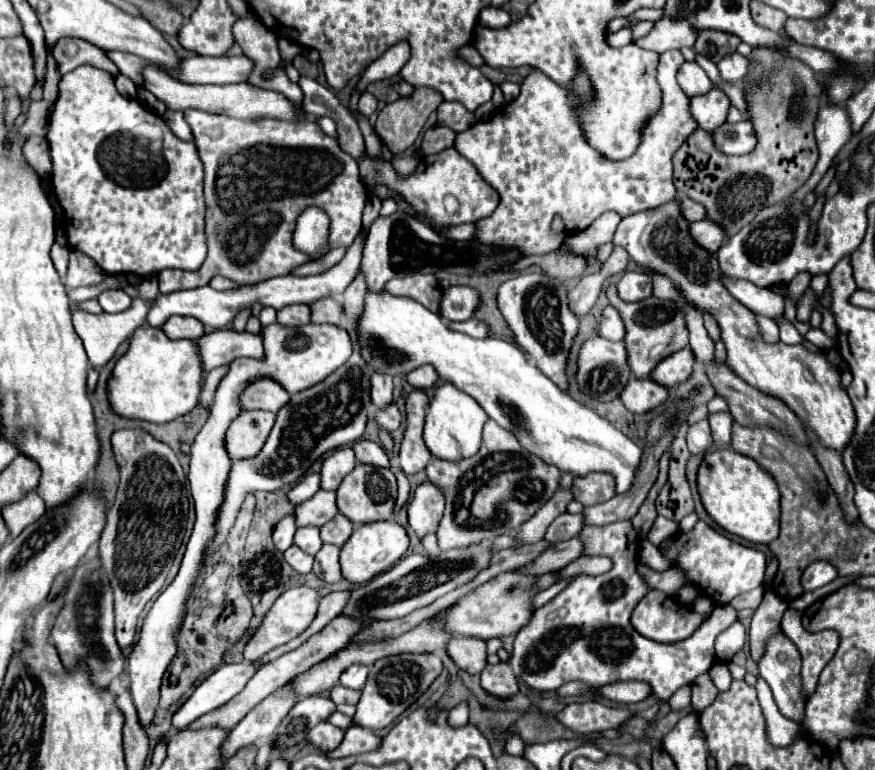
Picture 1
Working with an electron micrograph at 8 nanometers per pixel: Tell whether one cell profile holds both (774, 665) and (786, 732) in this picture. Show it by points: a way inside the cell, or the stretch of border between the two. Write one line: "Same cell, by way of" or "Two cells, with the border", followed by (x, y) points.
Two cells, with the border (760, 676), (769, 684), (781, 713), (787, 719), (798, 723), (800, 726)

